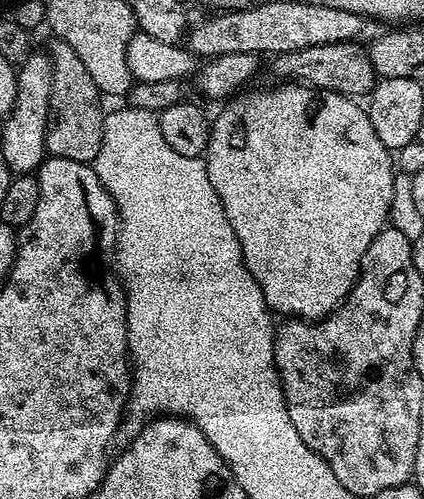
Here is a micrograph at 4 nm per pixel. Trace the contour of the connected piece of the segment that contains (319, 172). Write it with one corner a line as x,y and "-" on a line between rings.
278,83
275,89
258,89
255,93
246,93
248,91
239,92
237,95
229,98
221,106
222,110
218,113
218,118
213,118
210,126
210,142
206,144
206,152
204,160
206,162
206,170
208,171
208,179
212,179
212,187
216,187
216,195
220,195
220,203
224,207
224,211
228,215
228,223
232,223
232,231
236,231
236,239
242,248
242,258
248,267
248,271
252,271
252,279
256,279
256,283
260,283
260,287
264,291
264,299
266,304
270,306
275,314
286,313
282,315
289,315
294,319
321,319
327,313
334,312
335,309
341,305
343,299
350,294
350,289
354,286
354,281
358,278
358,271
362,264
362,256
364,251
368,251
368,247
372,243
372,239
376,239
376,235
387,224
390,215
390,204
393,201
393,179
396,172
396,161
392,156
391,150
384,147
384,143
380,143
380,135
376,135
376,131
370,122
369,112
365,108
362,109
357,100
345,97
339,93
333,93
327,89
315,89
314,86
305,83

